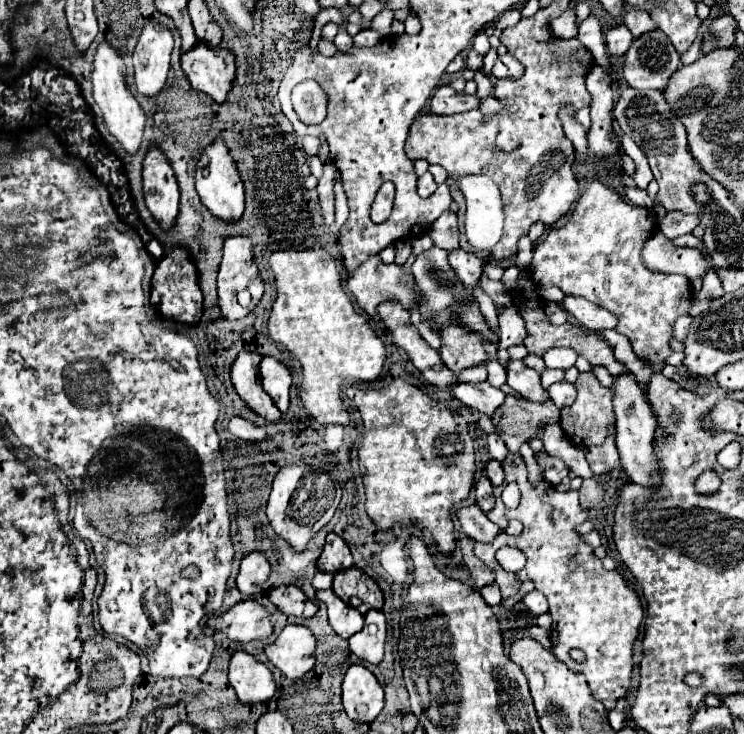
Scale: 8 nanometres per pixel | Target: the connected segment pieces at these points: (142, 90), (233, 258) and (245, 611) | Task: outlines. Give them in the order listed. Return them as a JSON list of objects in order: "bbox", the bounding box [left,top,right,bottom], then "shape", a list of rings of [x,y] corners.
[{"bbox":[133,22,173,98],"shape":[[[149,22],[133,52],[135,88],[145,98],[155,98],[165,86],[169,72],[169,56],[173,50],[173,36],[159,22]]]},{"bbox":[217,236,263,322],"shape":[[[243,236],[227,238],[223,246],[223,260],[219,266],[219,276],[217,276],[217,294],[219,294],[219,308],[225,320],[237,322],[243,320],[253,312],[253,308],[259,304],[263,296],[263,280],[259,276],[257,266],[253,264],[253,250],[251,250],[251,240]]]},{"bbox":[207,598,273,644],"shape":[[[251,598],[241,600],[223,616],[209,618],[207,626],[213,630],[221,630],[231,642],[239,642],[239,644],[265,640],[273,632],[267,610]]]}]

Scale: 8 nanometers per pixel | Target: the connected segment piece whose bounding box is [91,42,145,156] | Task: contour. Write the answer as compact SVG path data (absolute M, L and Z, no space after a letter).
M103 42L97 48L95 54L95 64L93 64L93 72L91 72L91 82L93 82L93 98L103 114L103 122L109 130L109 134L125 148L125 152L129 156L135 156L139 146L141 146L141 138L143 138L143 128L145 128L145 114L139 108L135 96L127 90L125 84L125 64L121 62L119 54L107 44Z

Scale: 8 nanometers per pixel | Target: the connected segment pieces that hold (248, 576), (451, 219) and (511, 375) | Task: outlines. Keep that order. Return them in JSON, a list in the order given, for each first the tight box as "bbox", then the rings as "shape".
[{"bbox":[237,552,271,598],"shape":[[[261,552],[247,554],[239,564],[239,574],[237,574],[239,592],[245,598],[259,594],[263,590],[263,584],[269,578],[269,572],[271,572],[271,566]]]},{"bbox":[427,210,459,252],"shape":[[[445,210],[429,228],[427,232],[433,240],[433,246],[445,248],[447,252],[455,252],[459,248],[459,232],[457,232],[457,214]]]},{"bbox":[507,360,549,402],"shape":[[[521,360],[507,362],[507,384],[527,400],[543,402],[543,398],[549,398],[547,392],[541,388],[539,374],[527,368]]]}]

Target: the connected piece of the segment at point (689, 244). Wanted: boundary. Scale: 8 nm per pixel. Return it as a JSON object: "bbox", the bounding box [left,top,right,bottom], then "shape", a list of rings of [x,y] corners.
{"bbox":[673,234,703,249],"shape":[[[687,234],[687,236],[683,236],[683,238],[675,238],[673,244],[675,244],[675,246],[683,246],[683,248],[703,249],[703,242],[699,242],[699,238],[695,238],[693,234]]]}

